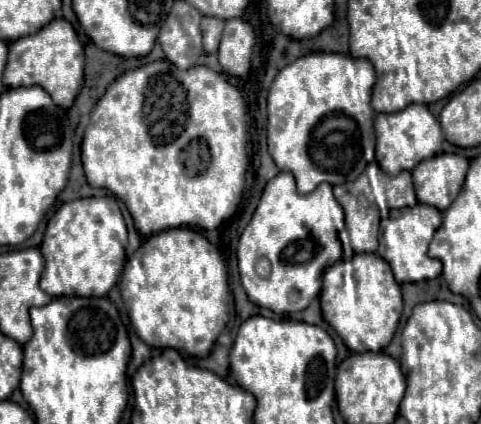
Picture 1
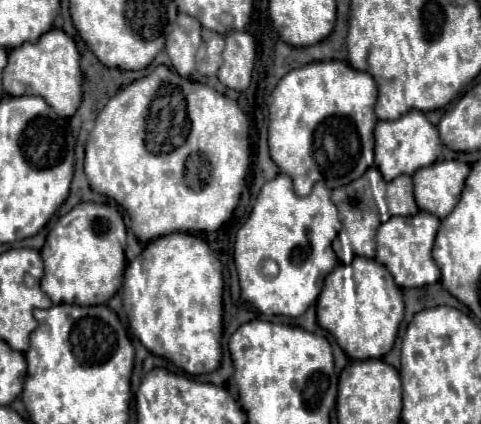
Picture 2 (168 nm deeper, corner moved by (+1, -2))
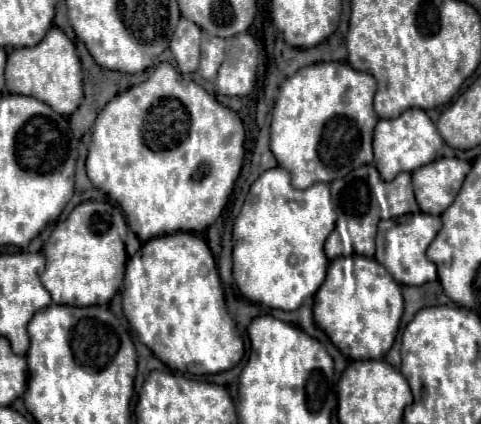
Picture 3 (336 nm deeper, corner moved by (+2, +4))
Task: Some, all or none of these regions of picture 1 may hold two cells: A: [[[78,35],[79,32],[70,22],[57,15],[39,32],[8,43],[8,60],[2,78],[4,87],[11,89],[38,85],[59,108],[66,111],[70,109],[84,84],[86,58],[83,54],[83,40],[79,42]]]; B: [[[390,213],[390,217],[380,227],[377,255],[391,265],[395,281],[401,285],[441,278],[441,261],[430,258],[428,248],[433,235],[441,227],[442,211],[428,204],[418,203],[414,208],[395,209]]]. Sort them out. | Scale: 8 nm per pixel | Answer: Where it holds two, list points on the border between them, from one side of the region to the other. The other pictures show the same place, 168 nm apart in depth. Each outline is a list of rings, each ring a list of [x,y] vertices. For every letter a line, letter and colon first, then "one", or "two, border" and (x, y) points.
A: one
B: one

